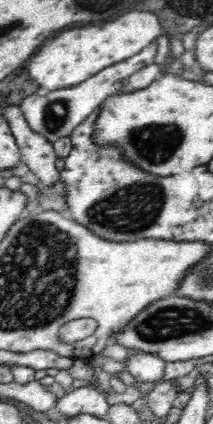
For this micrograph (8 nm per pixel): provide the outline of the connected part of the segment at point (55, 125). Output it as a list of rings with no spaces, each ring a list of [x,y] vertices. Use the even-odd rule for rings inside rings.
[[[155,41],[151,42],[141,53],[137,53],[129,60],[111,65],[102,69],[99,73],[73,87],[56,89],[49,91],[46,95],[31,94],[27,99],[22,99],[20,103],[21,113],[25,117],[29,128],[33,132],[43,136],[48,142],[53,143],[62,137],[70,137],[85,119],[87,119],[95,109],[100,107],[100,103],[110,94],[109,87],[125,77],[135,73],[139,67],[154,64],[156,54]]]

